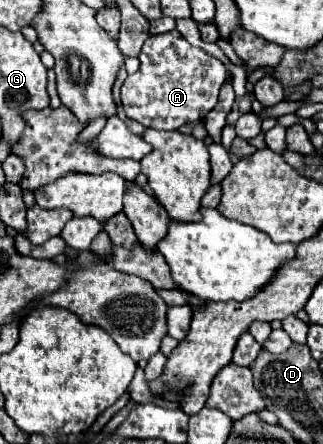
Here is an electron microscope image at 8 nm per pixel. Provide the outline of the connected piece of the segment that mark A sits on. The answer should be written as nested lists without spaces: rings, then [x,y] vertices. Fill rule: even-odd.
[[[179,30],[147,38],[137,58],[141,62],[139,70],[129,74],[121,86],[121,102],[129,120],[145,128],[177,130],[187,122],[203,120],[215,108],[227,68],[219,58],[191,46]]]

